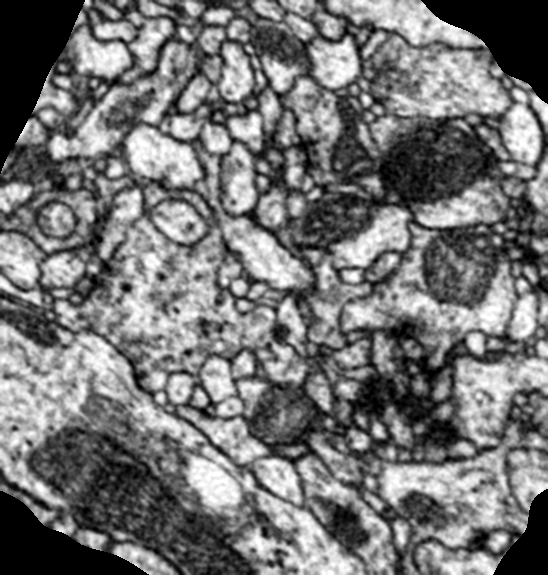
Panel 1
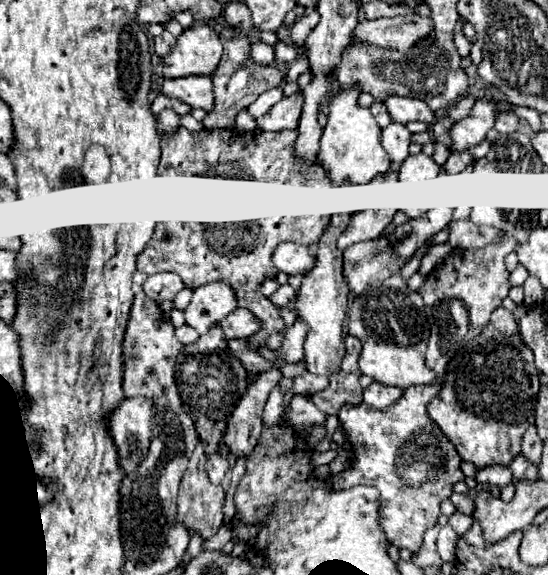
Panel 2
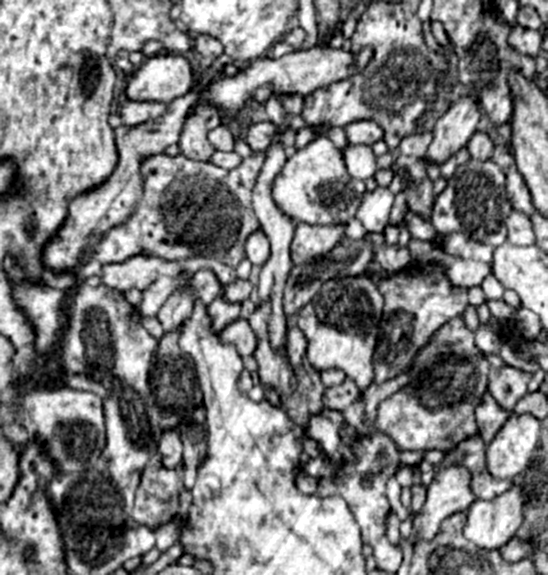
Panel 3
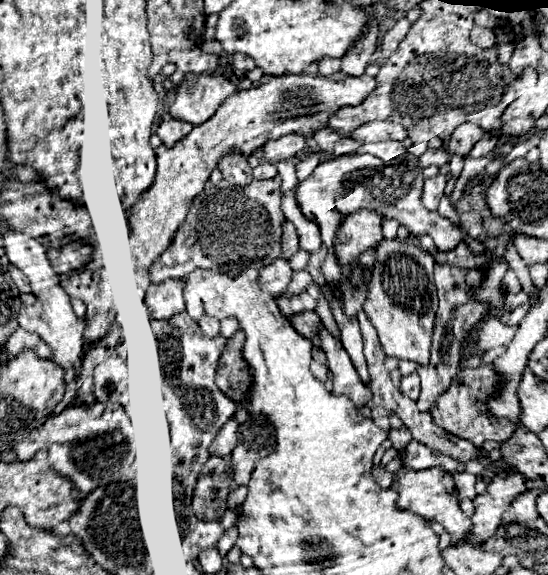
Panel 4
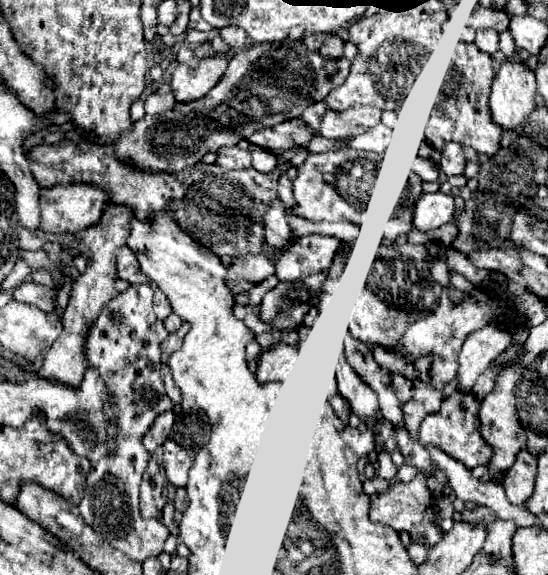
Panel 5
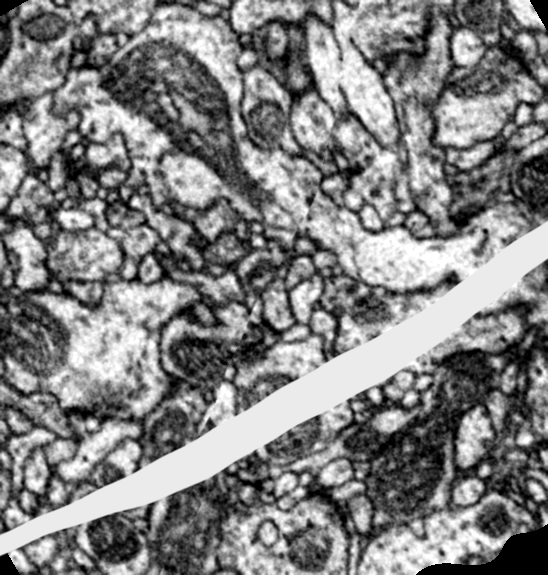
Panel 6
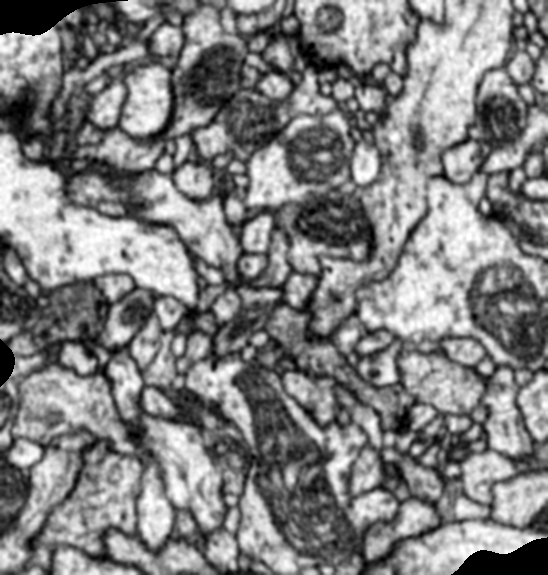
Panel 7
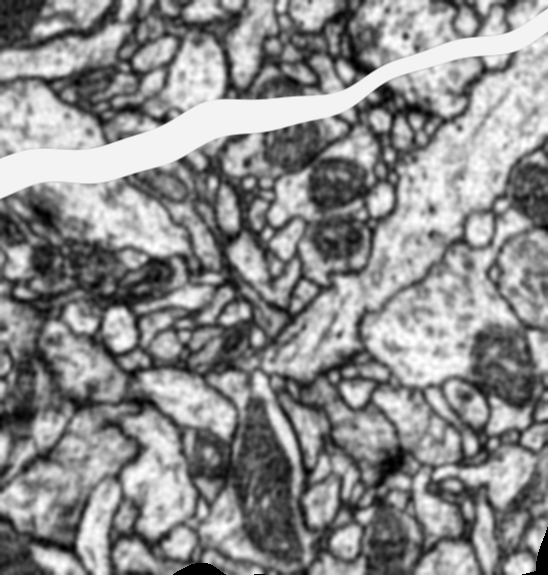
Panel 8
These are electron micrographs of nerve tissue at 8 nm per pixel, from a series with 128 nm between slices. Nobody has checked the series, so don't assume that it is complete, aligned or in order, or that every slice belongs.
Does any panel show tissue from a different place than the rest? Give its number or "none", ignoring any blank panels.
none

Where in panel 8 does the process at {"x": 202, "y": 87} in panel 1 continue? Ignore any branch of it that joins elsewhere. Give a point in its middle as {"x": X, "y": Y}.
{"x": 301, "y": 73}

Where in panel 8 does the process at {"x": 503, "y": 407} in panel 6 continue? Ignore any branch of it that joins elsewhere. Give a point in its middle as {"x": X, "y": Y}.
{"x": 153, "y": 55}

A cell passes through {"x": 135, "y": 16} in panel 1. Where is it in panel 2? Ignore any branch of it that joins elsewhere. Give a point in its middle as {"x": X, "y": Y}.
{"x": 402, "y": 33}

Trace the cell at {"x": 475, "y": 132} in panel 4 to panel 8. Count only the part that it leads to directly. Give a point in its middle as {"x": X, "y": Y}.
{"x": 402, "y": 134}

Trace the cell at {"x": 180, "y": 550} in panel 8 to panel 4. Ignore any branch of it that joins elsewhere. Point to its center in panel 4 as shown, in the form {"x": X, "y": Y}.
{"x": 163, "y": 354}

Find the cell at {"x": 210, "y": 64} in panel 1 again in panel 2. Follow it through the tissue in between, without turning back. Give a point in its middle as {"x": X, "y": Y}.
{"x": 444, "y": 126}

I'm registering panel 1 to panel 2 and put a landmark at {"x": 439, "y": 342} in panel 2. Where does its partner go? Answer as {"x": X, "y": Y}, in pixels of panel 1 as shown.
{"x": 373, "y": 188}

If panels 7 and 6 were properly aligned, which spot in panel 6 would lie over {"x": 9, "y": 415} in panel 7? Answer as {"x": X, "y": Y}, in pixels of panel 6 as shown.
{"x": 500, "y": 81}

